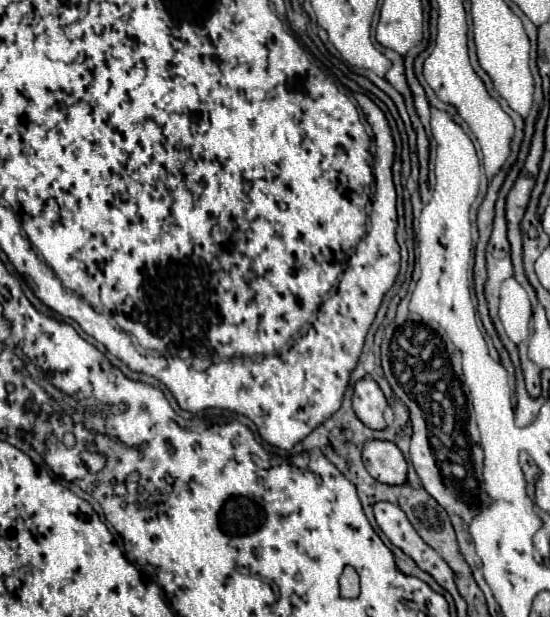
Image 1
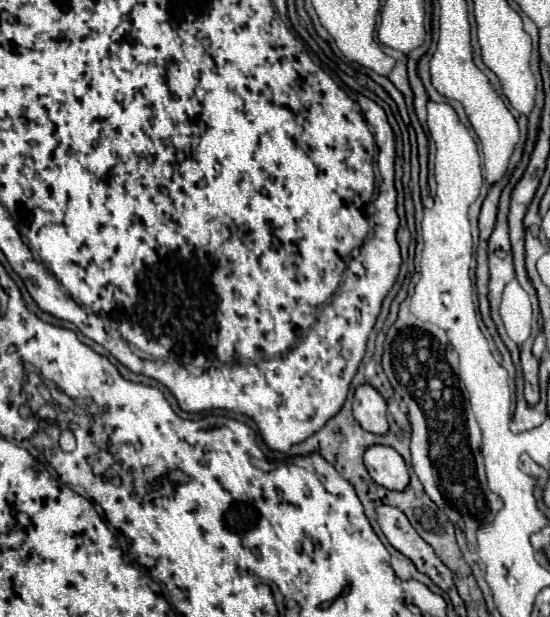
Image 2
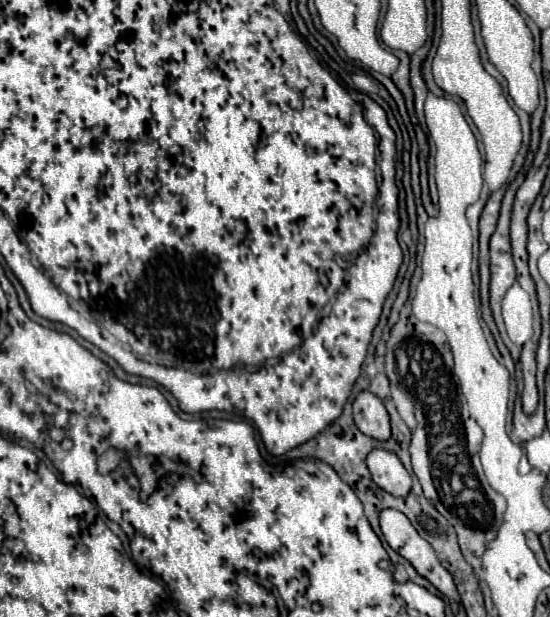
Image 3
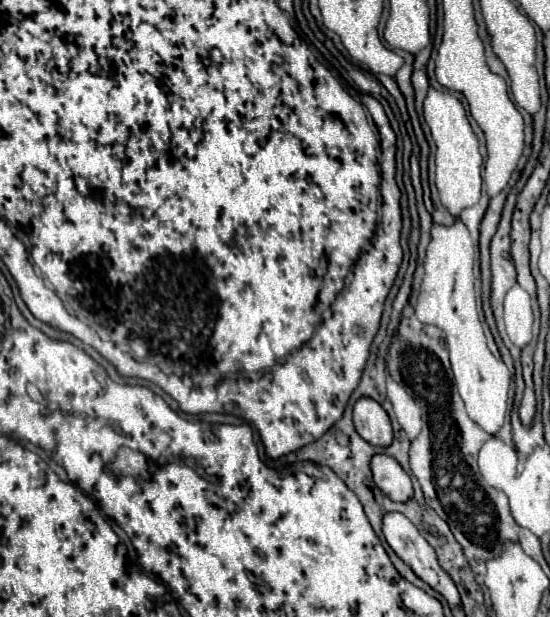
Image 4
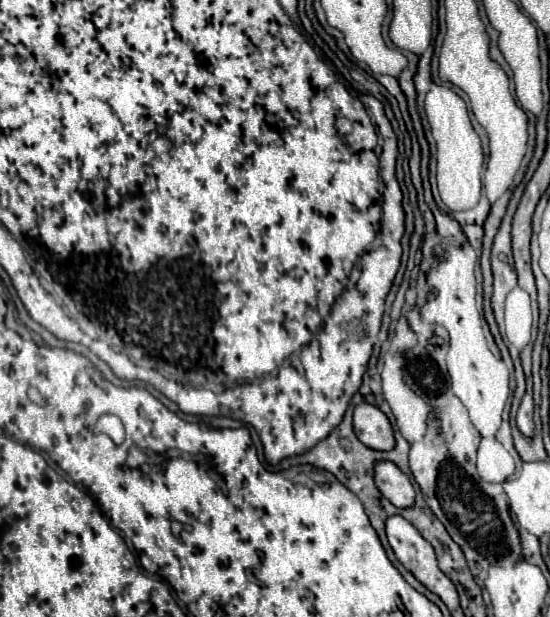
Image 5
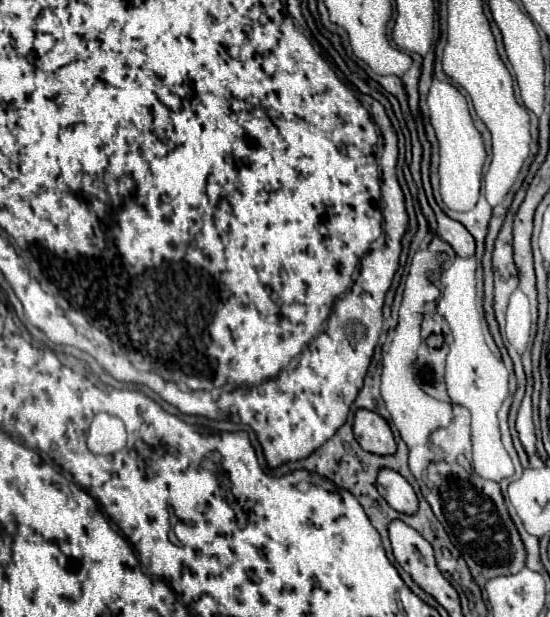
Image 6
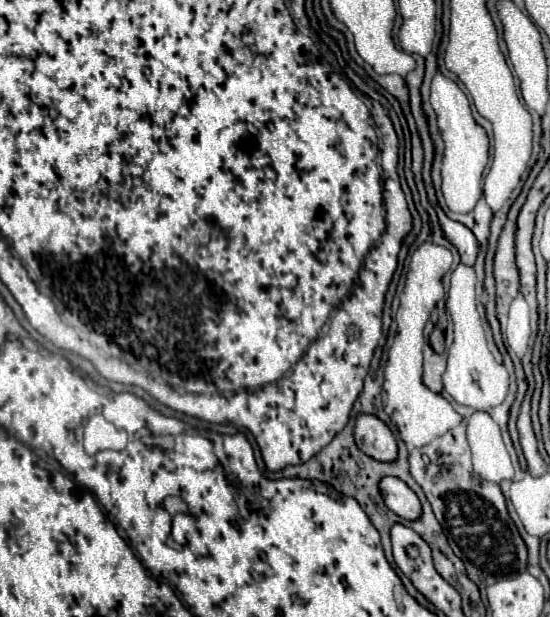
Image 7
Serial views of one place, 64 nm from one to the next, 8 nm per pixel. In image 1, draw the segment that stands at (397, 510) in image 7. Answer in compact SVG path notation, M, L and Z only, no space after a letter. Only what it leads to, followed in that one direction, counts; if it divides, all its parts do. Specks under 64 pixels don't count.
M370 440L364 444L362 460L372 478L382 484L400 486L406 482L406 460L396 444L384 440Z

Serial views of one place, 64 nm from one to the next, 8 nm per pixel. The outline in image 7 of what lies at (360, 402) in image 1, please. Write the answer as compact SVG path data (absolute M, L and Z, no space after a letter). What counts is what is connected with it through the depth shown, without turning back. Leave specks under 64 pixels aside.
M360 414L356 420L354 438L358 448L378 462L394 462L398 458L396 438L378 416Z

